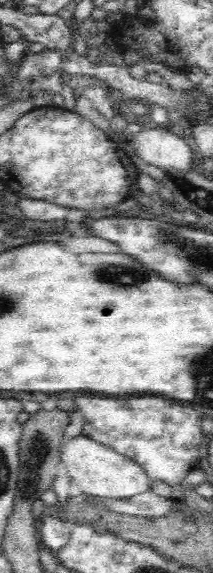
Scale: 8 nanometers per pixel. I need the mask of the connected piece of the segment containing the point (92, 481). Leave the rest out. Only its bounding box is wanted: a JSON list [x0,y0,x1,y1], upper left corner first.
[59,434,152,499]

